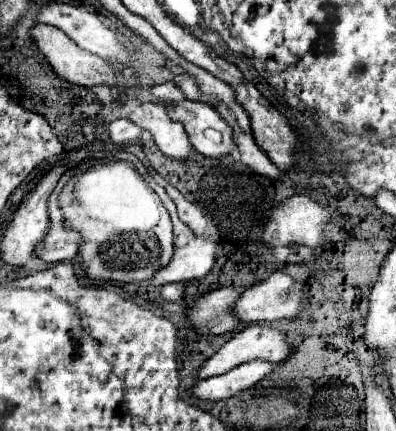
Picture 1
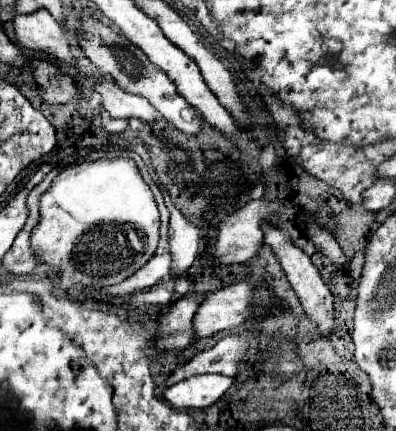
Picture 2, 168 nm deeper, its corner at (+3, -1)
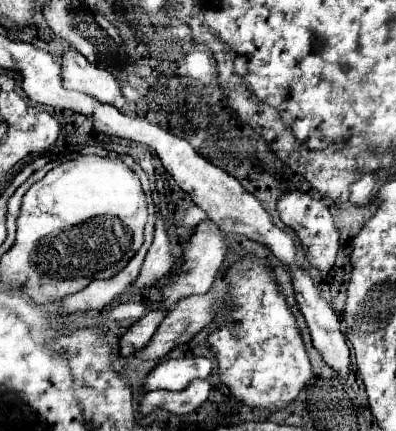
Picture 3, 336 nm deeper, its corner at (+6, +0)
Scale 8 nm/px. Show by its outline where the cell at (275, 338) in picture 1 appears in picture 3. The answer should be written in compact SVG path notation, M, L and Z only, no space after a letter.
M184 357L184 359L170 359L156 365L150 375L146 377L144 391L152 389L170 389L178 391L186 387L192 379L206 379L212 373L212 361L208 357Z

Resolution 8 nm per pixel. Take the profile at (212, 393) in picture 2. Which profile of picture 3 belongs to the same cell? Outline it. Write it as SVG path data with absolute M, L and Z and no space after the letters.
M194 379L182 391L156 389L156 391L150 391L150 393L144 395L140 411L142 411L142 415L146 415L146 413L150 413L158 407L164 407L170 413L178 413L178 415L192 413L208 399L210 391L212 391L212 385L210 385L208 379Z

